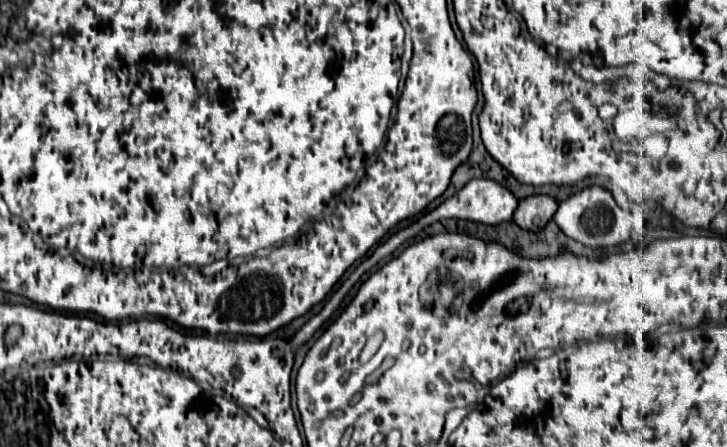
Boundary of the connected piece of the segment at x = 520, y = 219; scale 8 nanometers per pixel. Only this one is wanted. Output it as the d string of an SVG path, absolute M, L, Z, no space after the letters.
M532 195L518 203L514 211L514 223L526 231L540 231L558 209L558 201L550 195Z

